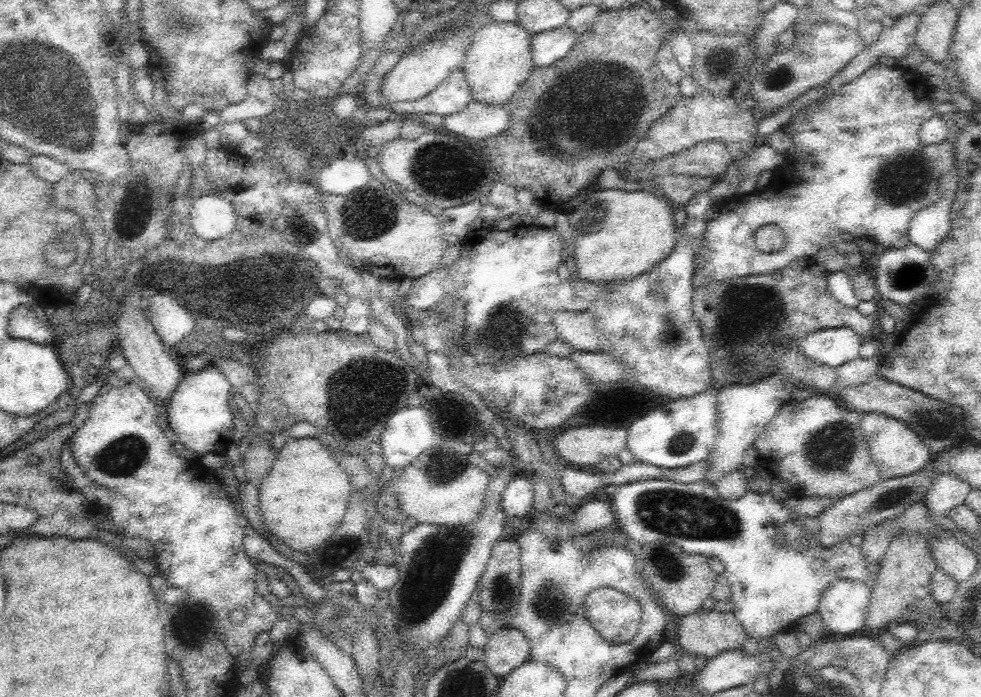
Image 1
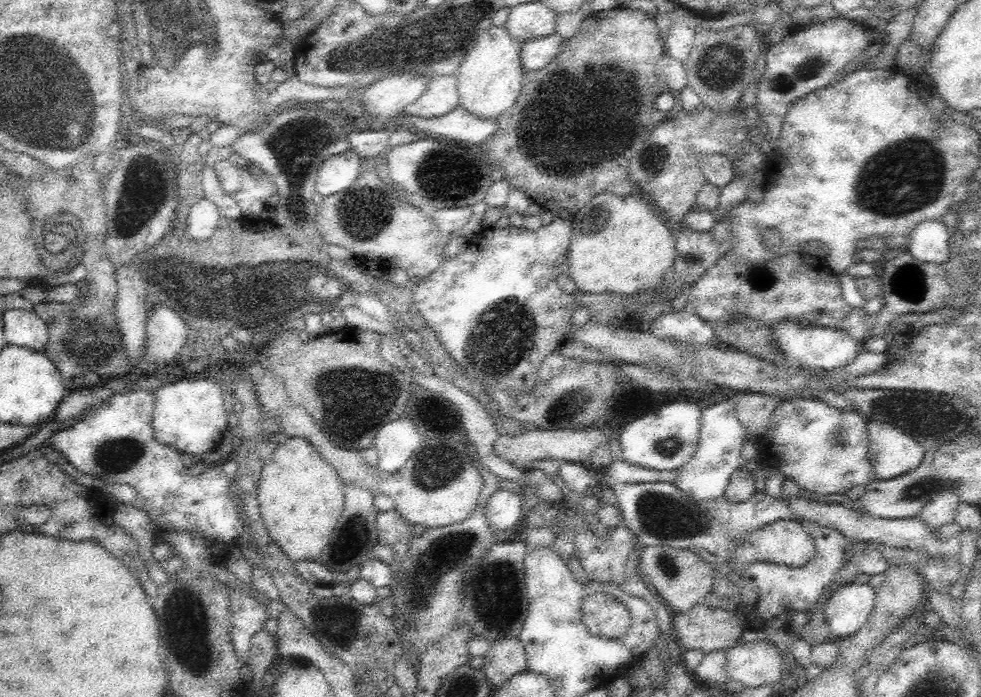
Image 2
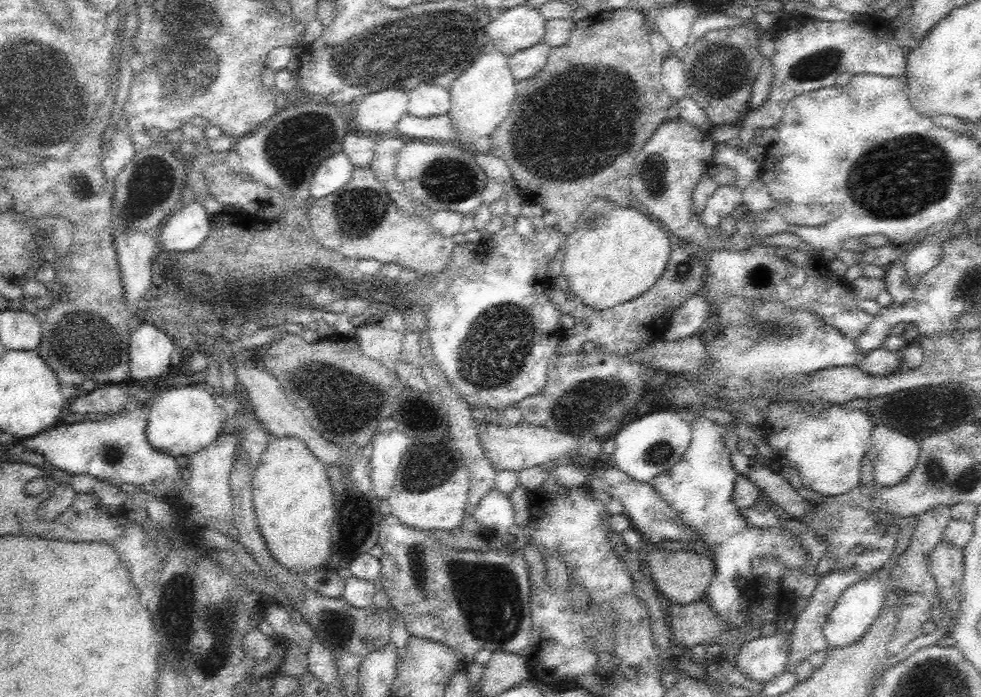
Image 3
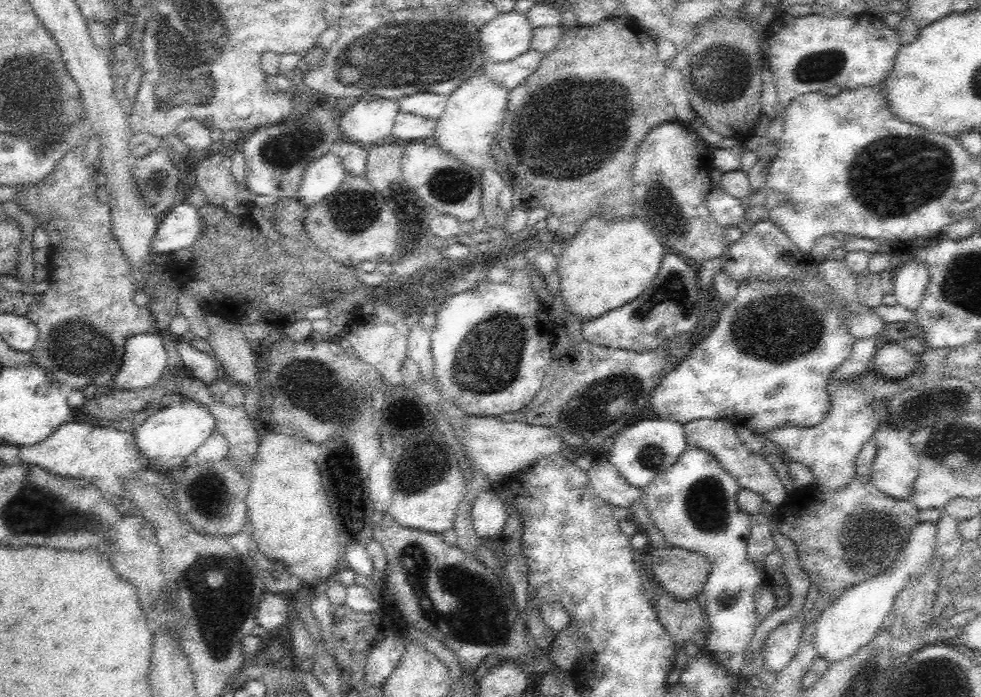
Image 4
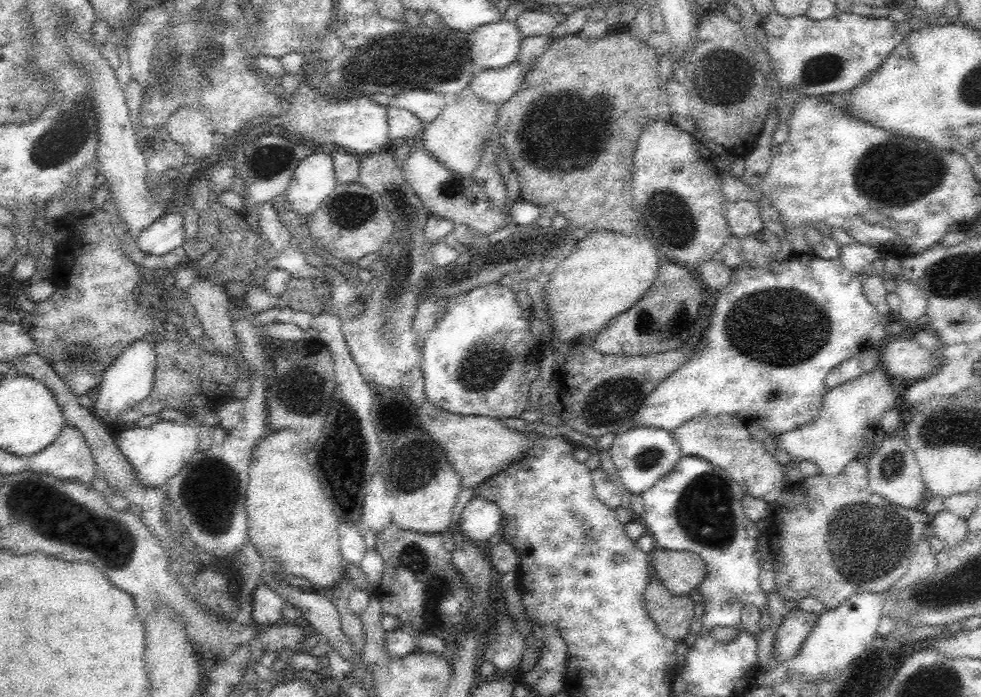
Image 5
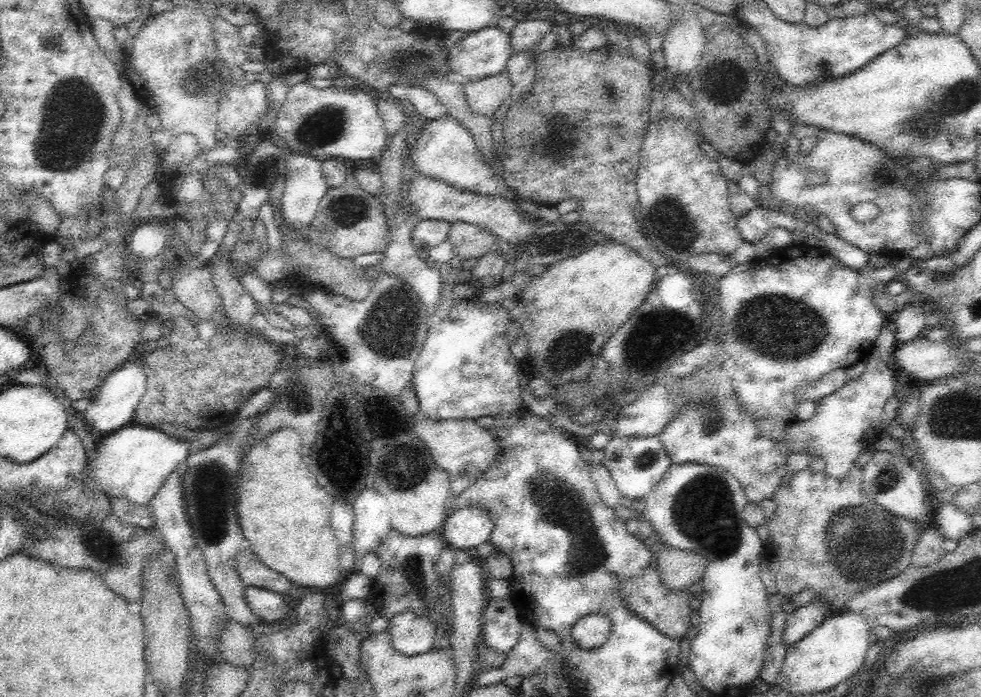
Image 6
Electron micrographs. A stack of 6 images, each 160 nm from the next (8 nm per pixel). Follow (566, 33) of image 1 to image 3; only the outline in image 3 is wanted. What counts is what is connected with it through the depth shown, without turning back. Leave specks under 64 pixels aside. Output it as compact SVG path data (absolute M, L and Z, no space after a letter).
M543 40L526 50L509 54L507 57L512 76L517 81L536 76L536 73L544 68L551 48L552 46Z

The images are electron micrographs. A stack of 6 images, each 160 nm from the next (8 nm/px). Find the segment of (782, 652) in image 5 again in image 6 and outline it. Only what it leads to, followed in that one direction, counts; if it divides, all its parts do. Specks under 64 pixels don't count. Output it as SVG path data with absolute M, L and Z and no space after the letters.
M818 600L806 606L795 608L787 614L787 620L782 632L782 640L786 646L792 646L804 638L814 627L825 622L826 606Z

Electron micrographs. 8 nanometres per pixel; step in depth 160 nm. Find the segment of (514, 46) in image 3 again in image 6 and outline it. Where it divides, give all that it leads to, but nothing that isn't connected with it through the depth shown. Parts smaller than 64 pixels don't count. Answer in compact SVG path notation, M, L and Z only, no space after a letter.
M486 26L476 32L468 33L466 37L448 46L452 48L447 50L447 68L451 72L461 74L467 81L500 74L505 70L507 60L513 55L510 33L504 32L498 26Z

